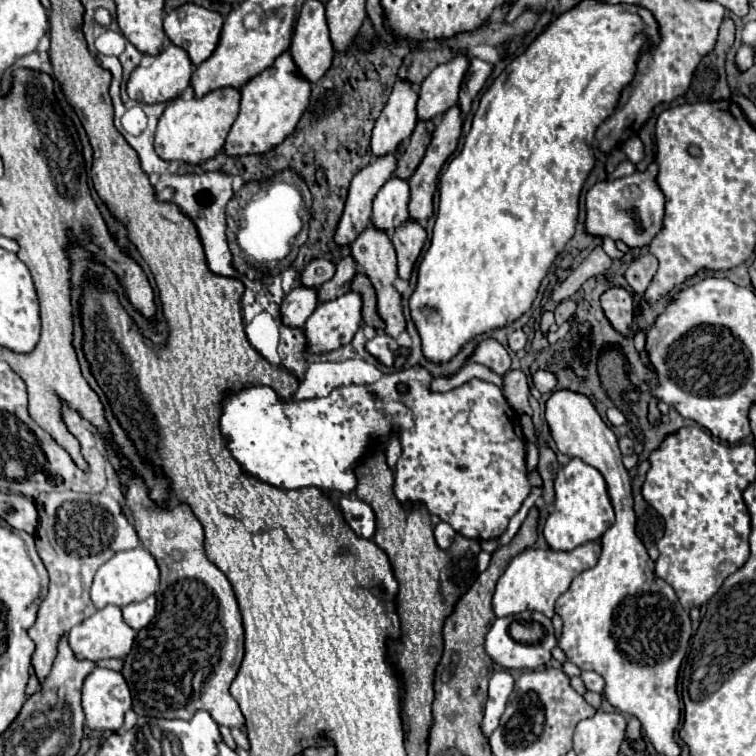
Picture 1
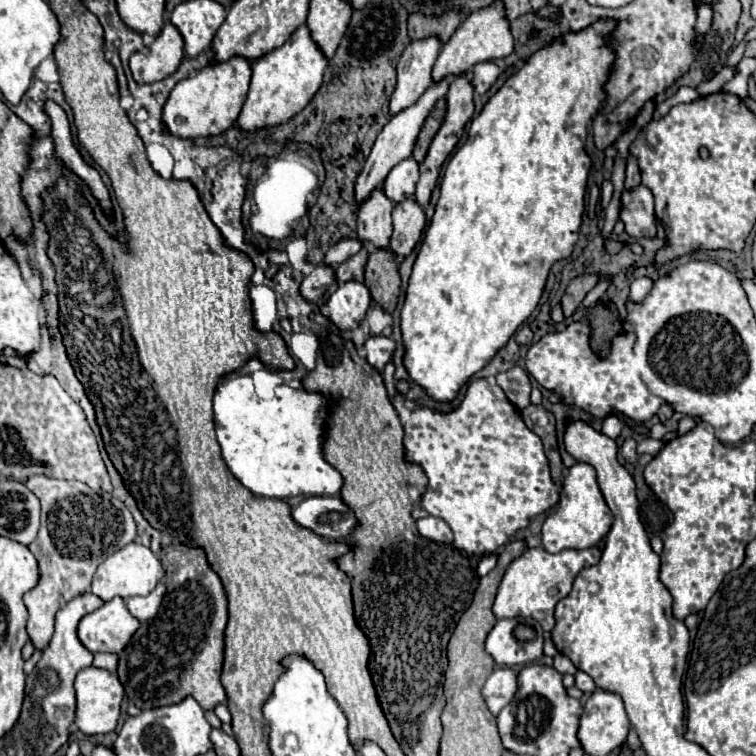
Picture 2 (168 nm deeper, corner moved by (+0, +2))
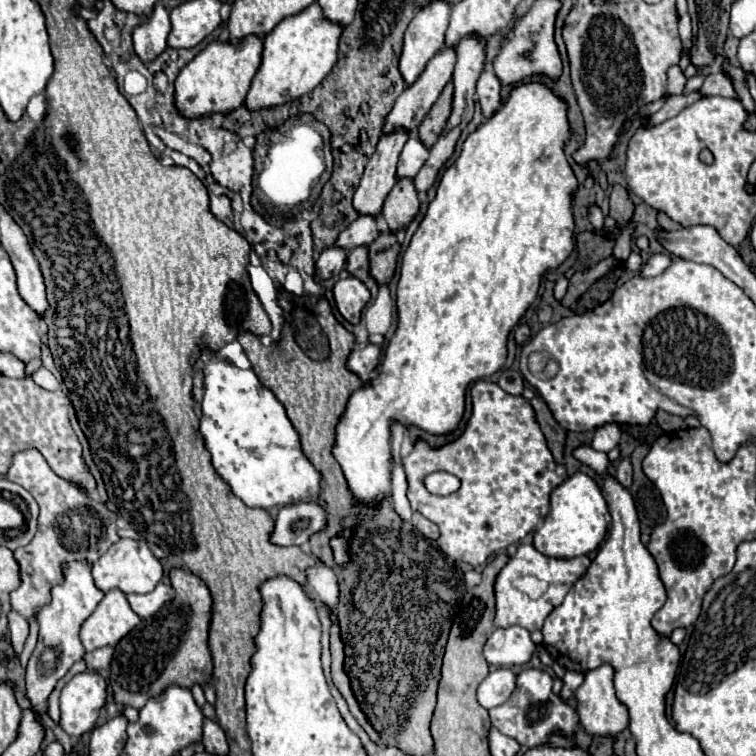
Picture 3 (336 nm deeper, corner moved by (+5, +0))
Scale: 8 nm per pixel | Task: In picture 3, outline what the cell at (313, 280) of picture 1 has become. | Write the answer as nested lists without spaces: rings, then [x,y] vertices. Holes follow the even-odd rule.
[[[358,214],[358,218],[354,222],[350,222],[350,226],[340,232],[336,246],[342,246],[344,250],[356,248],[356,246],[368,246],[372,240],[378,238],[378,228],[376,228],[376,216],[370,214]]]

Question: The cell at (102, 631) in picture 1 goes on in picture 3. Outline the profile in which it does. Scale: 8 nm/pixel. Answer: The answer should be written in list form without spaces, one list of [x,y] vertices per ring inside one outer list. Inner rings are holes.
[[[114,588],[100,600],[92,616],[82,624],[80,640],[86,652],[102,646],[116,646],[138,622],[140,616],[130,608],[126,594]]]

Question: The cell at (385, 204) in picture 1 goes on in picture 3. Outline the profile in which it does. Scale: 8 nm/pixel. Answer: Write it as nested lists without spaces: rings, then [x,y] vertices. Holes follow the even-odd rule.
[[[410,138],[410,142],[406,142],[400,160],[398,160],[398,178],[414,178],[418,174],[418,170],[424,166],[424,162],[428,160],[430,150],[420,142],[420,138]]]

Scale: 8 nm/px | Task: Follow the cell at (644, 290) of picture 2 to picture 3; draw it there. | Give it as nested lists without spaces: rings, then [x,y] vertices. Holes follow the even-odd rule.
[[[654,254],[654,256],[642,266],[640,274],[642,274],[644,278],[658,276],[660,272],[664,272],[664,270],[670,266],[670,262],[672,262],[672,258],[670,258],[668,254]]]

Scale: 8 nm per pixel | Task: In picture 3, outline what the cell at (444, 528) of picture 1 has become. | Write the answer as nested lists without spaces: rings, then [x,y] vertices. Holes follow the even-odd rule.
[[[414,512],[412,516],[412,524],[430,540],[436,540],[438,538],[438,526],[434,526],[434,522],[430,522],[428,518],[424,518],[420,512]]]

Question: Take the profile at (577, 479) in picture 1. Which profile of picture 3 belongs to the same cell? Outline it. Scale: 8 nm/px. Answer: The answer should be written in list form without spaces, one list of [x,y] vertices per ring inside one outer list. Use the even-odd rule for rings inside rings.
[[[582,472],[564,480],[550,494],[550,512],[542,528],[534,534],[534,548],[550,558],[576,558],[592,554],[600,548],[610,524],[610,512],[598,484]]]

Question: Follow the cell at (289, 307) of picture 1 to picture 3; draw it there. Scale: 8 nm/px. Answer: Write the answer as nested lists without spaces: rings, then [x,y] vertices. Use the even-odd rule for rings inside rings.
[[[330,246],[316,260],[316,274],[320,278],[334,278],[342,272],[344,264],[346,264],[346,250],[340,246]]]

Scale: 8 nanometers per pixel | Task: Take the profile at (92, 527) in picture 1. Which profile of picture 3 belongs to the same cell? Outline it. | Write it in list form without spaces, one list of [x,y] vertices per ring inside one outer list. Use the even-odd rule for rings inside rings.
[[[36,448],[16,452],[6,478],[24,486],[40,506],[36,536],[28,546],[14,550],[14,558],[20,566],[20,586],[10,592],[12,608],[24,618],[30,618],[30,610],[40,610],[46,602],[50,602],[50,586],[62,578],[62,570],[58,570],[62,562],[90,558],[92,564],[114,542],[118,542],[116,514],[110,512],[102,500],[84,496],[78,488],[54,474],[46,458]]]

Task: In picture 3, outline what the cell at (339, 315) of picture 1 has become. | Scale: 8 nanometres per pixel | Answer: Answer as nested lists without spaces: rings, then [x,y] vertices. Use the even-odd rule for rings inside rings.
[[[348,276],[348,278],[342,278],[334,284],[334,300],[336,300],[340,314],[350,324],[358,324],[362,308],[370,300],[370,290],[358,278]]]

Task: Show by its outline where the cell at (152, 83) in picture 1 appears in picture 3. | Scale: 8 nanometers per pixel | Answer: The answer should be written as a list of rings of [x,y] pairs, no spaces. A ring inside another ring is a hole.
[[[158,2],[152,14],[134,28],[134,34],[132,34],[134,52],[144,62],[154,60],[168,48],[166,44],[168,34],[170,34],[170,16],[168,16],[168,10]]]

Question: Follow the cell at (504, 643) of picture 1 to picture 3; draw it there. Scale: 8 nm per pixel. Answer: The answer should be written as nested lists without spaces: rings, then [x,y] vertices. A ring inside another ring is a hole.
[[[522,626],[498,628],[484,646],[484,658],[492,666],[526,664],[536,646],[530,640],[530,632]]]

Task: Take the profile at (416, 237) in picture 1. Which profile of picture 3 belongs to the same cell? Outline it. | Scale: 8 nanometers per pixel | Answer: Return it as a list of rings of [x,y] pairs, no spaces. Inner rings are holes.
[[[400,178],[396,180],[394,188],[384,200],[382,216],[386,218],[390,230],[396,232],[400,230],[400,224],[408,224],[418,214],[418,208],[420,208],[420,202],[418,202],[418,192],[414,188],[414,180]]]

